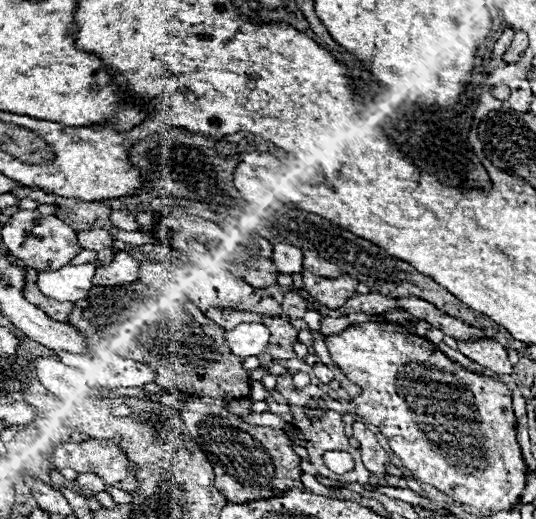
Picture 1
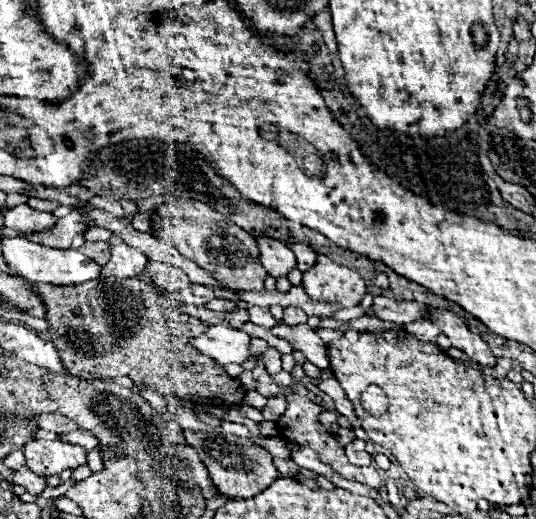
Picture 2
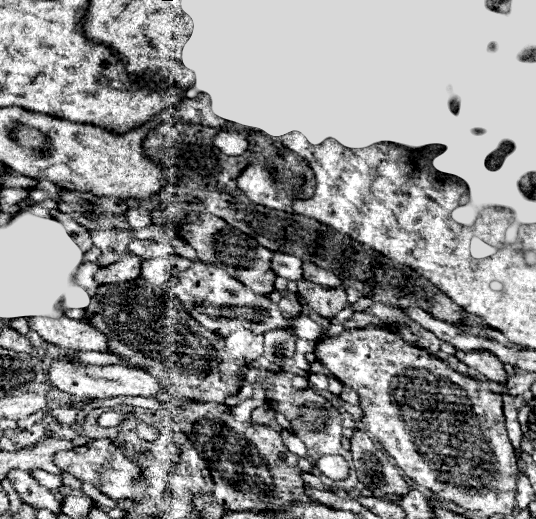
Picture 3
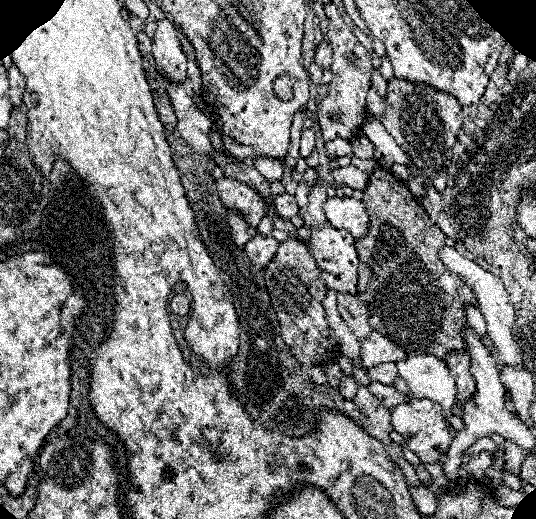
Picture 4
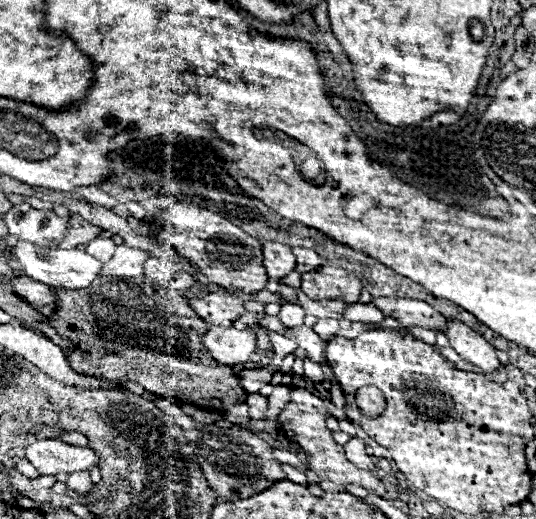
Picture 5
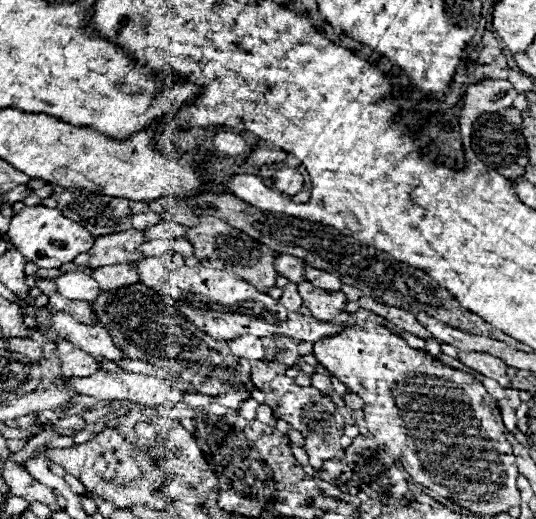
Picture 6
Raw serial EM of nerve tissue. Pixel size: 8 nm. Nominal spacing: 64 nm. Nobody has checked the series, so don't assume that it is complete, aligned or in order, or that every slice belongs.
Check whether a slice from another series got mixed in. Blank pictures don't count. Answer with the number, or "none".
none

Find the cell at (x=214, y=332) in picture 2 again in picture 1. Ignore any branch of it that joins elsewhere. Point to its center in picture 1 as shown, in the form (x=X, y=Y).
(x=248, y=339)

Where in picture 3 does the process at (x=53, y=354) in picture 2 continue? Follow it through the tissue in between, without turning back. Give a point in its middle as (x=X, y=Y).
(x=94, y=383)

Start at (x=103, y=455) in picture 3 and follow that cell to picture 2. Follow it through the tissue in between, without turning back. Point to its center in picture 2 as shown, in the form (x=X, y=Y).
(x=47, y=458)

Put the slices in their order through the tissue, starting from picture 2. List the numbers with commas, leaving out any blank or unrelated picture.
2, 5, 4, 1, 3, 6

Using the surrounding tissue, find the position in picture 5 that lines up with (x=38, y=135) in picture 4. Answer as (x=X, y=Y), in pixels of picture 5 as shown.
(x=524, y=206)

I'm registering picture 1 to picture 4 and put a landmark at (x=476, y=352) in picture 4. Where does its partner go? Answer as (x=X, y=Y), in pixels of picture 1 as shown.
(x=44, y=328)

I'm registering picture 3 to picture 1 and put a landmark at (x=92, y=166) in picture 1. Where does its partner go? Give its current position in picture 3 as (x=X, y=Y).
(x=97, y=161)

